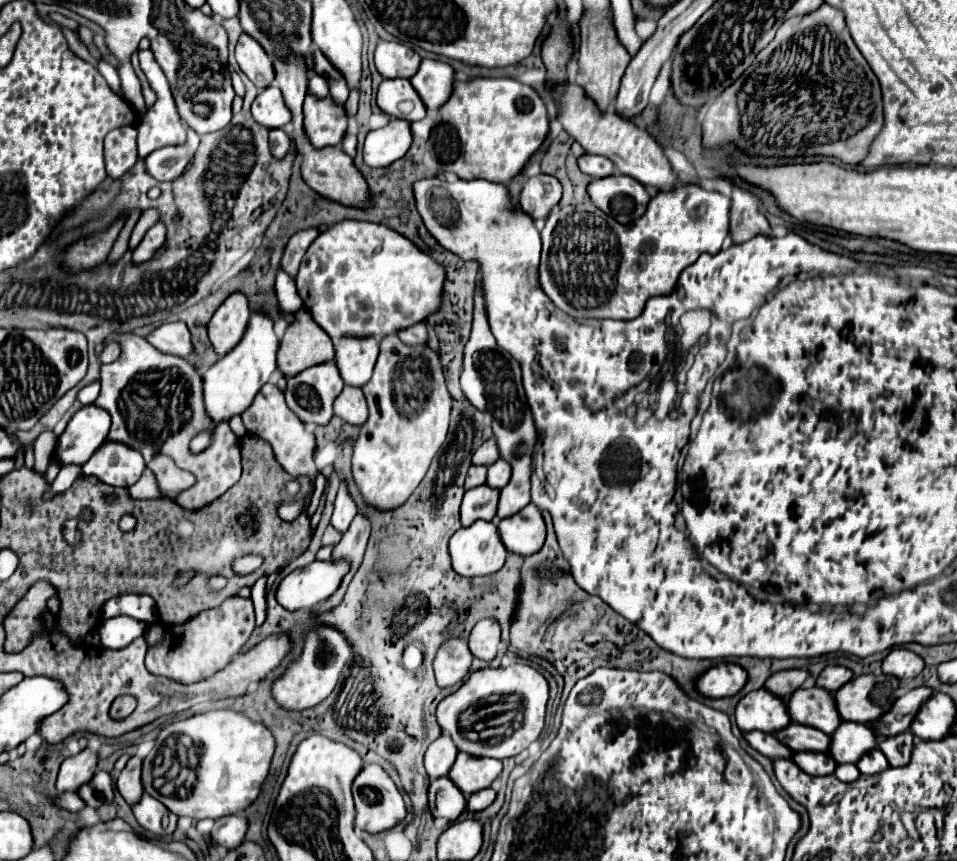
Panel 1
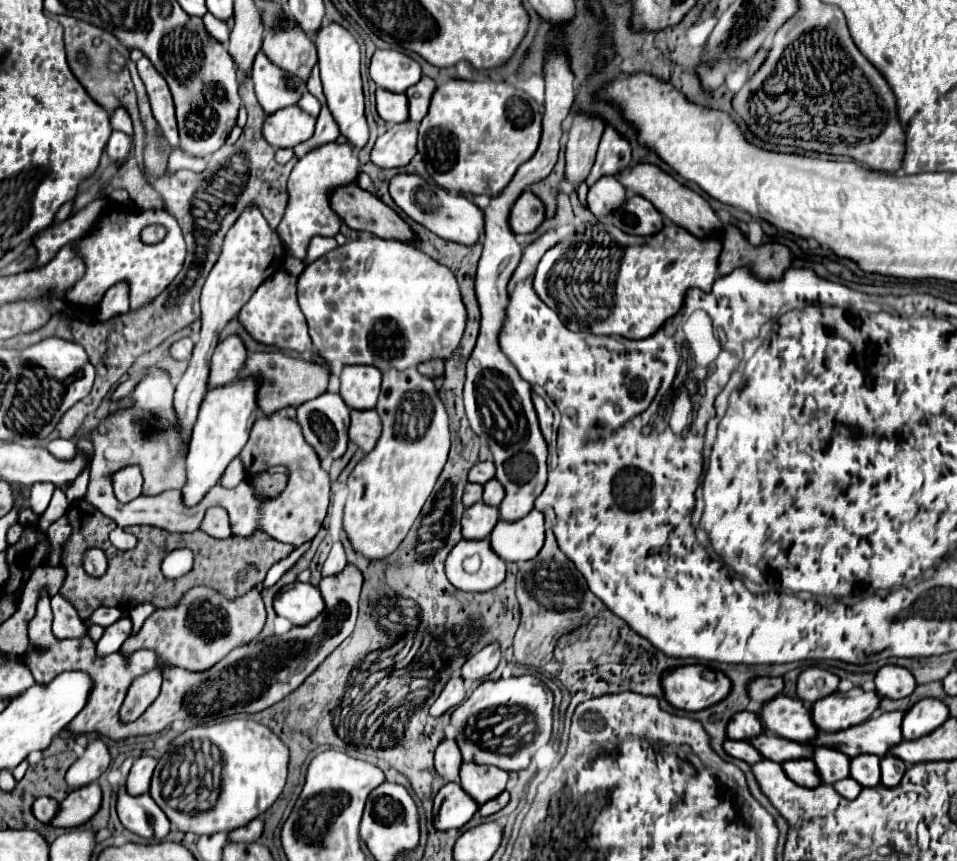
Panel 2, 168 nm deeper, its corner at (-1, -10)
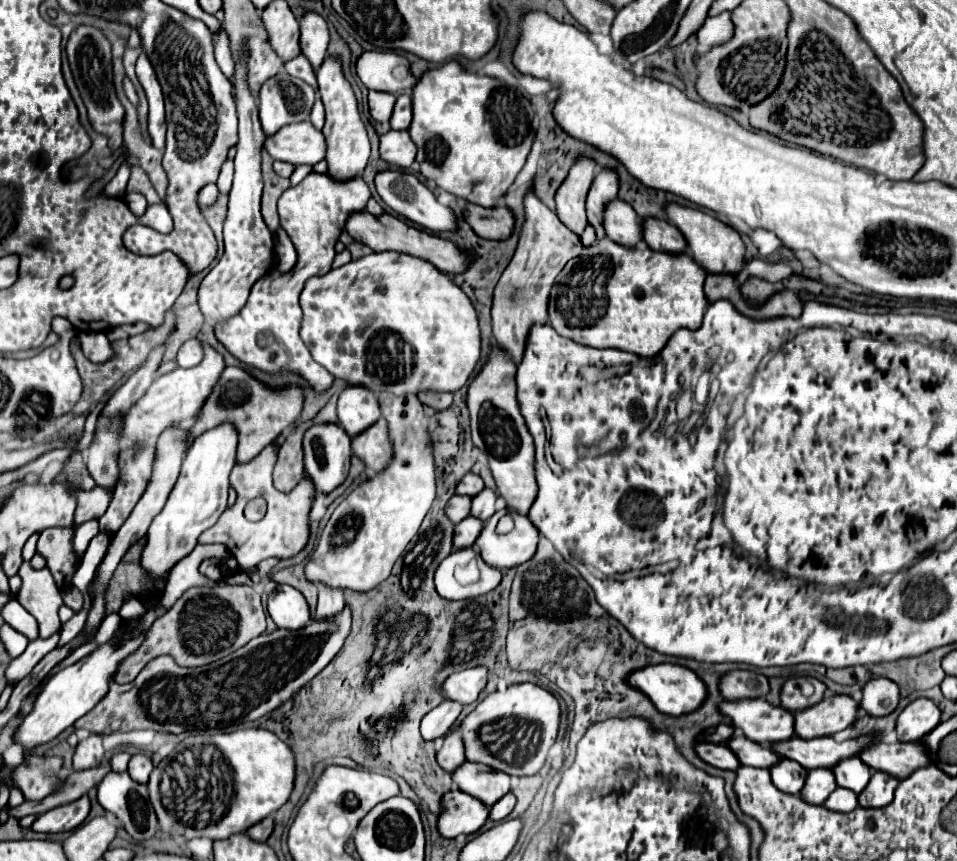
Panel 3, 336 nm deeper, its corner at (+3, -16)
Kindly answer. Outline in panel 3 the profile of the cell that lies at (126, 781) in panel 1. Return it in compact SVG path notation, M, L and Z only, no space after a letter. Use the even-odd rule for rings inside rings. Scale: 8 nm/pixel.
M136 754L132 756L130 764L128 764L128 774L132 776L132 780L136 780L138 784L148 784L148 776L152 772L152 760L148 756Z

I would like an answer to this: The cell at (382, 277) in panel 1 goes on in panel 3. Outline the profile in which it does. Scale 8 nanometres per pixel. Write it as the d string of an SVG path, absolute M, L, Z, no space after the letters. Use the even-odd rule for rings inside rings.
M372 252L340 268L332 268L324 276L312 276L300 294L300 306L304 312L300 336L312 358L332 376L354 386L368 386L372 392L454 392L468 382L480 360L480 328L468 296L448 274L414 256Z

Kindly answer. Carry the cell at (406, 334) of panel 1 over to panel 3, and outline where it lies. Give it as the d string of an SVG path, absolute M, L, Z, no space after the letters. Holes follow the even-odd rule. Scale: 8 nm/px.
M422 390L418 392L418 398L422 404L432 406L434 410L444 410L452 404L452 394L450 392L432 392L432 390Z

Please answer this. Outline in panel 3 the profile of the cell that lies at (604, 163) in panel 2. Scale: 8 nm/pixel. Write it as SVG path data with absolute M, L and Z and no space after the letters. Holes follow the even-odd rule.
M600 168L592 186L590 186L588 198L586 198L588 222L596 228L598 238L604 236L604 230L600 228L600 212L602 212L604 204L608 200L612 200L616 194L618 194L618 174L616 174L616 170Z

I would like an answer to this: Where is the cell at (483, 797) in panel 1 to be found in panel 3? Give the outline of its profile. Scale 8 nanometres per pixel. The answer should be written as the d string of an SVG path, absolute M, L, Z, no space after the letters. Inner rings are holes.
M508 792L506 796L502 796L492 808L490 808L490 820L504 820L510 812L512 812L512 808L514 808L514 804L516 804L516 798L514 798L514 794L512 792Z

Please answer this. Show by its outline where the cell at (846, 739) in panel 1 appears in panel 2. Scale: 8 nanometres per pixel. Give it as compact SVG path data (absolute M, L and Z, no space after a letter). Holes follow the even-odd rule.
M816 748L812 754L812 760L820 770L822 784L834 784L842 778L848 778L850 758L846 754L840 754L834 748Z

